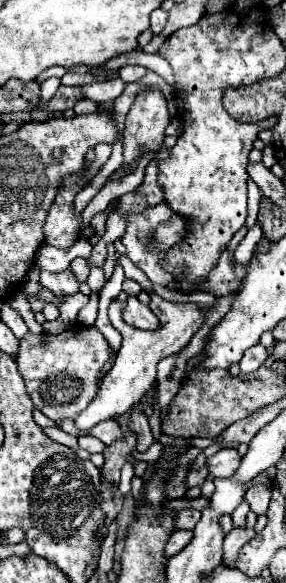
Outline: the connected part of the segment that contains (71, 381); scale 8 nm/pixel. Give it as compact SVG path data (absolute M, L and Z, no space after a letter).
M74 326L62 334L26 334L20 340L16 356L18 370L24 378L26 390L38 410L50 420L76 418L80 410L92 402L98 392L98 380L104 364L114 358L116 352L110 348L106 338L96 326Z

